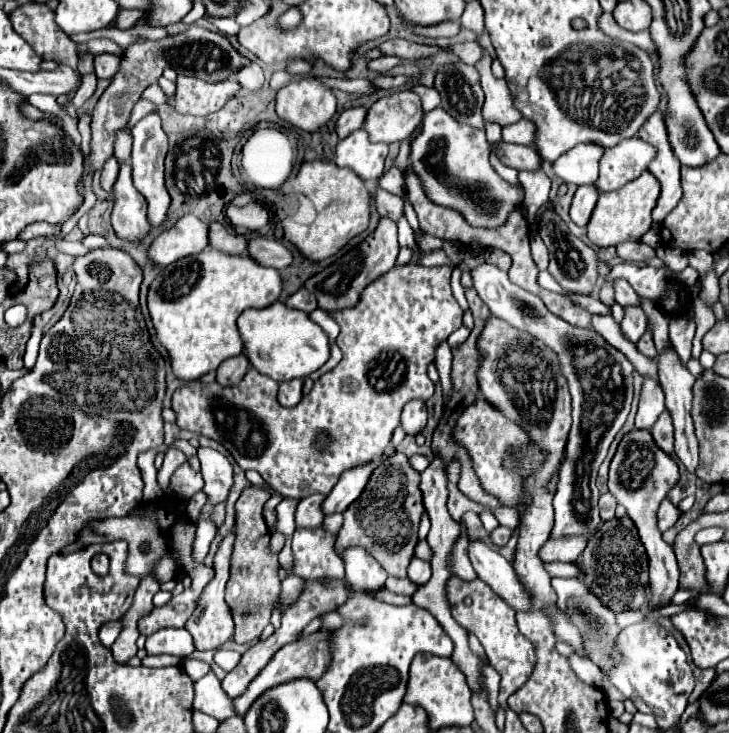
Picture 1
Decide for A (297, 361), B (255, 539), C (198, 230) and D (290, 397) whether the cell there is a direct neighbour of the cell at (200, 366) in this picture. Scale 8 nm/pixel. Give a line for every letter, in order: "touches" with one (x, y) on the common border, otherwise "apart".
A: touches (241, 313)
B: apart
C: touches (184, 257)
D: apart

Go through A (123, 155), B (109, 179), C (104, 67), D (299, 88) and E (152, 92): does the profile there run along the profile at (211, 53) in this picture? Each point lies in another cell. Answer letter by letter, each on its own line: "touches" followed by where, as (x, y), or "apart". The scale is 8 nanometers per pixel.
A: touches (114, 141)
B: touches (106, 161)
C: touches (117, 69)
D: apart
E: touches (147, 87)

